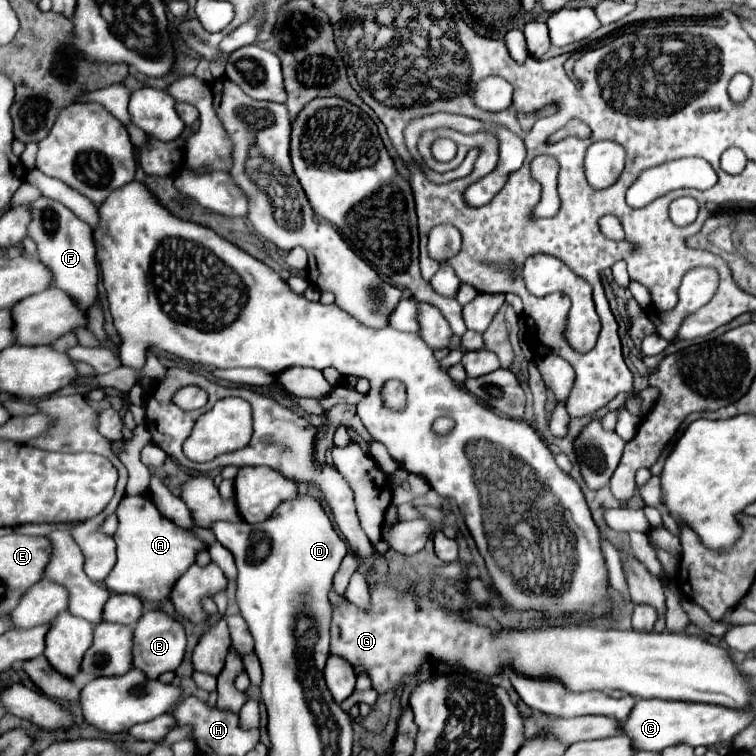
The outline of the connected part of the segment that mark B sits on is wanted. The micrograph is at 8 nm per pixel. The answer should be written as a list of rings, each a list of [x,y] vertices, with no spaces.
[[[154,610],[146,612],[134,626],[132,666],[142,670],[148,680],[156,680],[164,672],[174,672],[184,658],[184,650],[186,650],[186,634],[182,624],[162,612],[154,612]]]

